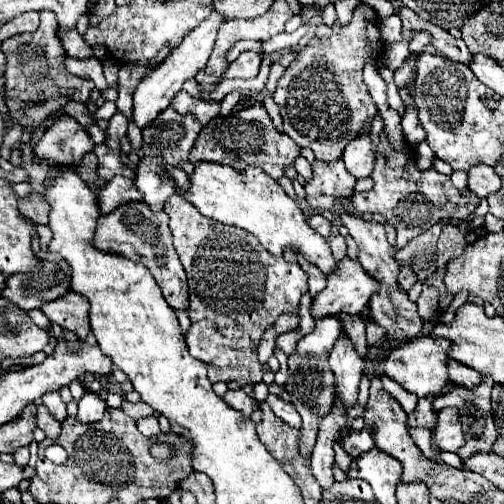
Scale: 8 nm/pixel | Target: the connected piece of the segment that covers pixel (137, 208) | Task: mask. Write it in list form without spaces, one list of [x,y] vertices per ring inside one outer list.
[[[126,203],[120,205],[110,215],[102,215],[96,225],[94,233],[94,247],[102,249],[104,253],[116,253],[122,257],[130,257],[132,261],[140,261],[150,269],[154,275],[158,287],[162,289],[162,295],[166,303],[172,309],[186,311],[188,305],[188,291],[186,291],[186,273],[184,267],[176,255],[176,249],[172,245],[172,233],[168,227],[168,217],[164,211],[154,213],[146,209],[142,203]]]

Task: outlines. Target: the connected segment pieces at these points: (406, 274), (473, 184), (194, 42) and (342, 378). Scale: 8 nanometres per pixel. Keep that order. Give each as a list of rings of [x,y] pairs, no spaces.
[[[402,267],[400,269],[400,275],[398,275],[398,285],[400,285],[400,289],[404,289],[404,291],[408,291],[414,283],[416,283],[416,275],[414,275],[414,271],[410,269],[410,267]]]
[[[478,165],[468,171],[468,189],[476,193],[480,199],[488,197],[500,187],[500,177],[488,165]]]
[[[212,11],[210,17],[206,21],[202,21],[202,25],[192,29],[182,39],[182,43],[148,77],[142,79],[142,83],[134,91],[134,107],[132,107],[132,121],[138,125],[138,129],[152,125],[154,119],[172,103],[176,93],[182,91],[182,83],[186,79],[192,79],[200,69],[206,67],[210,53],[214,49],[214,43],[216,43],[216,33],[224,21],[226,21],[224,15],[220,15],[218,11]]]
[[[344,327],[330,351],[330,367],[336,375],[336,397],[342,397],[346,409],[350,409],[358,399],[358,383],[366,363],[346,335]]]

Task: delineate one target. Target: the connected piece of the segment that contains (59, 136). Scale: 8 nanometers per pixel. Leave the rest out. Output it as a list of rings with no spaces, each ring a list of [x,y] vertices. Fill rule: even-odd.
[[[62,115],[36,143],[34,155],[52,163],[56,161],[58,165],[78,165],[82,153],[88,153],[90,149],[94,149],[94,143],[88,137],[86,129],[72,117]]]

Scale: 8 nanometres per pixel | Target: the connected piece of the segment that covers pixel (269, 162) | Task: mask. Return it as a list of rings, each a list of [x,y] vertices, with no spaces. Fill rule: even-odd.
[[[252,105],[234,111],[230,117],[216,117],[214,121],[210,121],[192,147],[190,163],[208,159],[222,165],[234,165],[234,169],[244,169],[248,163],[252,163],[264,169],[270,177],[278,179],[284,175],[284,167],[294,163],[294,159],[298,157],[298,149],[300,147],[294,145],[290,137],[276,131],[264,105]]]

